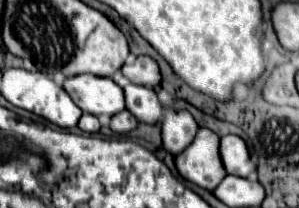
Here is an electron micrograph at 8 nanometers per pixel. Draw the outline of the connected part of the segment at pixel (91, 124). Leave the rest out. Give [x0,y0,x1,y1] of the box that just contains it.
[78,115,100,133]

